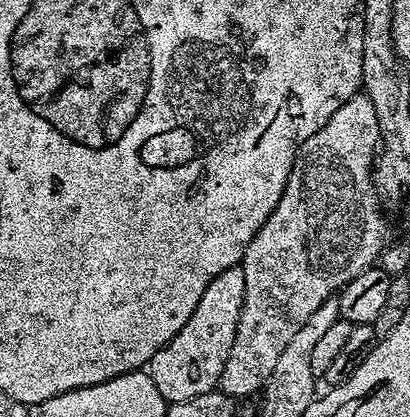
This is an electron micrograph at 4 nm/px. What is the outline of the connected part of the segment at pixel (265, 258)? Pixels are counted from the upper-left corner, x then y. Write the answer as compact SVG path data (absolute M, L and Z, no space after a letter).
M358 94L351 97L343 106L339 106L339 110L335 110L335 114L331 114L331 118L327 118L323 127L315 130L315 134L311 134L311 138L307 138L307 142L303 142L303 146L297 149L297 156L293 159L293 169L287 178L287 186L275 206L275 210L271 210L267 222L263 222L263 226L255 234L255 238L251 238L251 242L245 251L245 257L241 259L239 265L243 270L243 282L247 282L247 290L243 294L243 310L239 314L239 326L235 330L235 342L231 346L231 354L227 354L227 366L223 366L219 385L220 391L226 392L227 395L234 398L253 395L256 397L264 389L271 370L275 370L275 361L279 358L279 354L283 354L287 342L291 342L291 338L295 338L299 326L303 326L303 322L307 322L307 318L311 318L311 314L315 314L315 310L319 310L319 306L323 306L323 302L327 302L327 298L337 296L346 284L355 278L359 278L359 274L363 274L380 261L381 251L391 243L389 224L385 221L384 214L381 213L383 201L373 183L375 149L380 145L380 142L379 122L373 117L369 98L364 94Z

